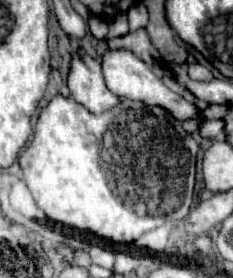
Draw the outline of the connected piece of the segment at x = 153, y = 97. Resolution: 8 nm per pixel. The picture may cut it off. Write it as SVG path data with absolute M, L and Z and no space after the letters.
M107 49L101 55L101 65L103 65L103 77L105 77L105 85L111 93L119 95L119 97L127 97L133 101L141 101L145 105L159 105L167 111L171 111L171 115L179 121L183 119L191 119L197 115L197 107L193 107L191 103L187 103L181 95L173 93L169 87L165 87L165 83L161 79L157 79L153 75L153 71L131 51L127 49Z

